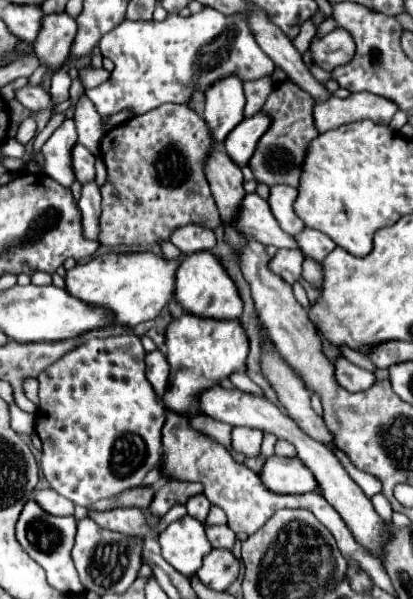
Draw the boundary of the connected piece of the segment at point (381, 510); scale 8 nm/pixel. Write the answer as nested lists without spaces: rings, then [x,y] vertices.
[[[378,493],[378,495],[374,495],[372,499],[372,505],[376,507],[376,511],[378,511],[378,515],[384,515],[384,519],[392,519],[392,505],[388,503],[388,499],[382,495],[382,493]]]

